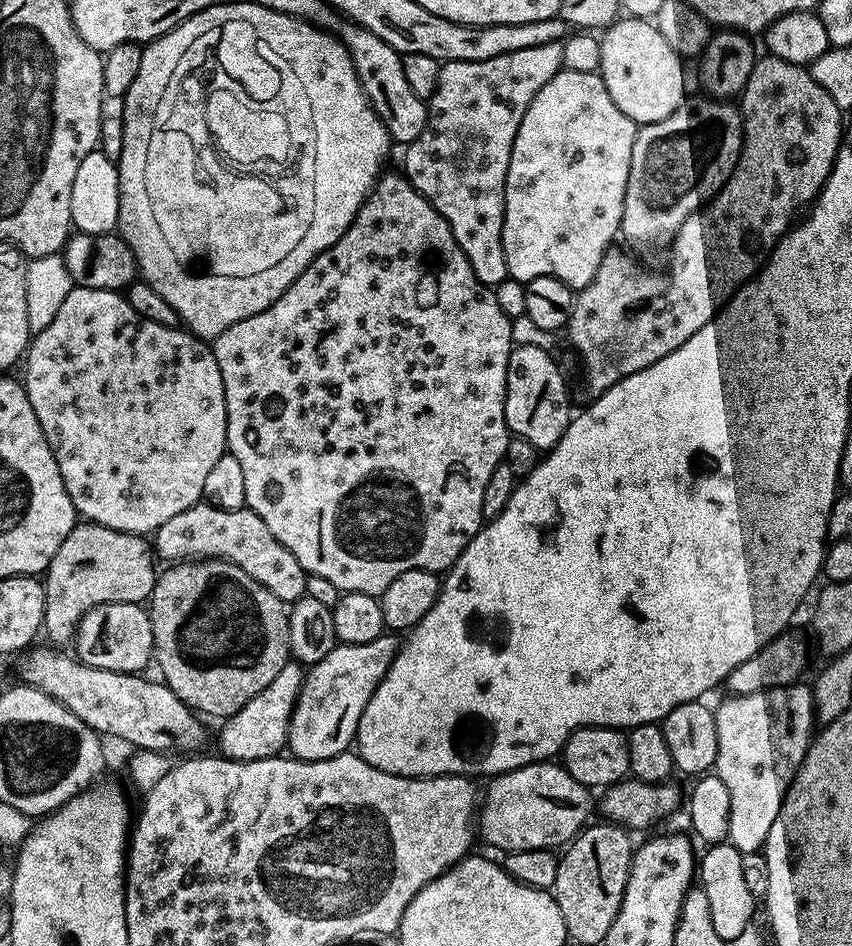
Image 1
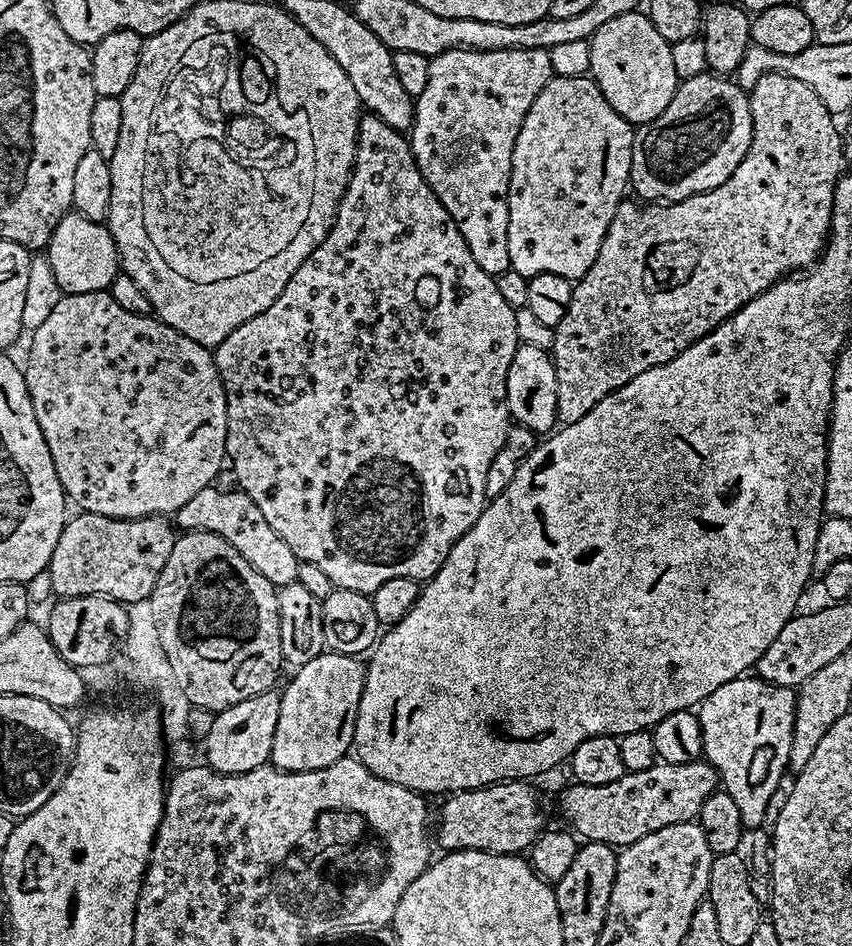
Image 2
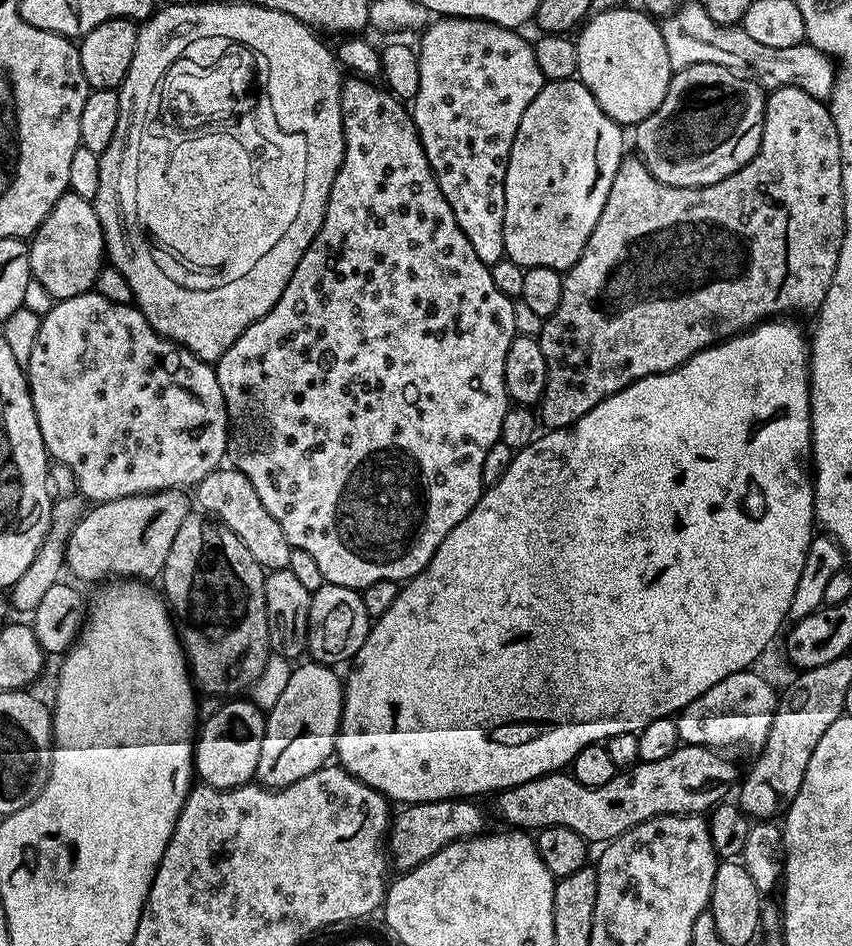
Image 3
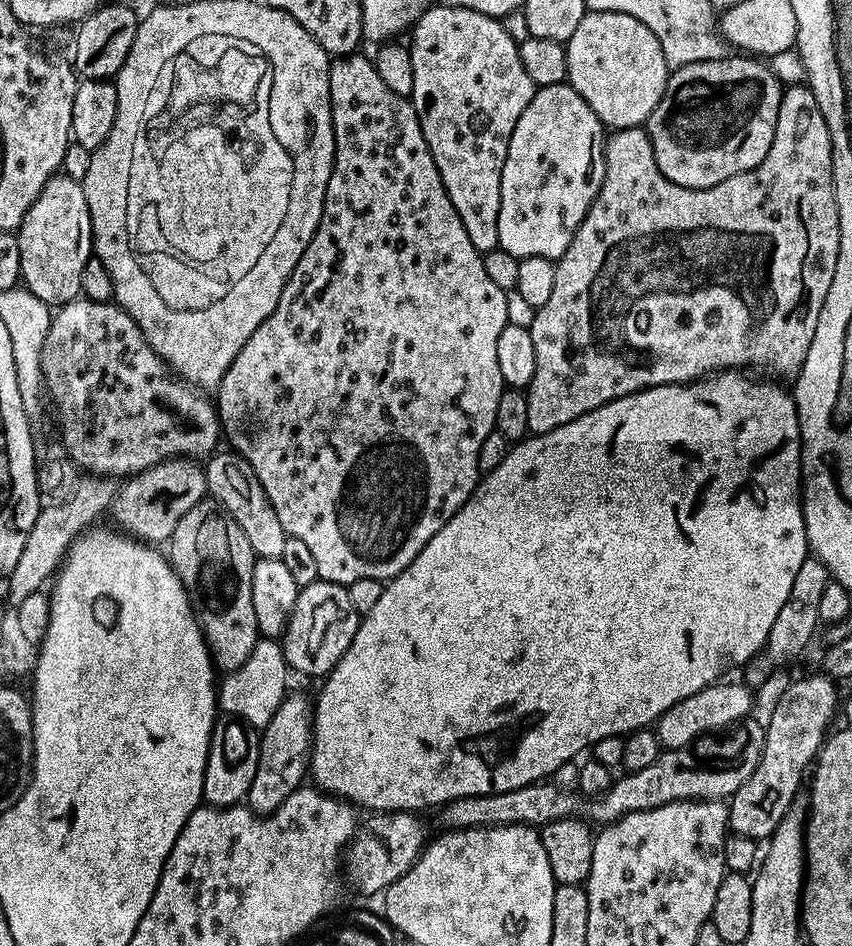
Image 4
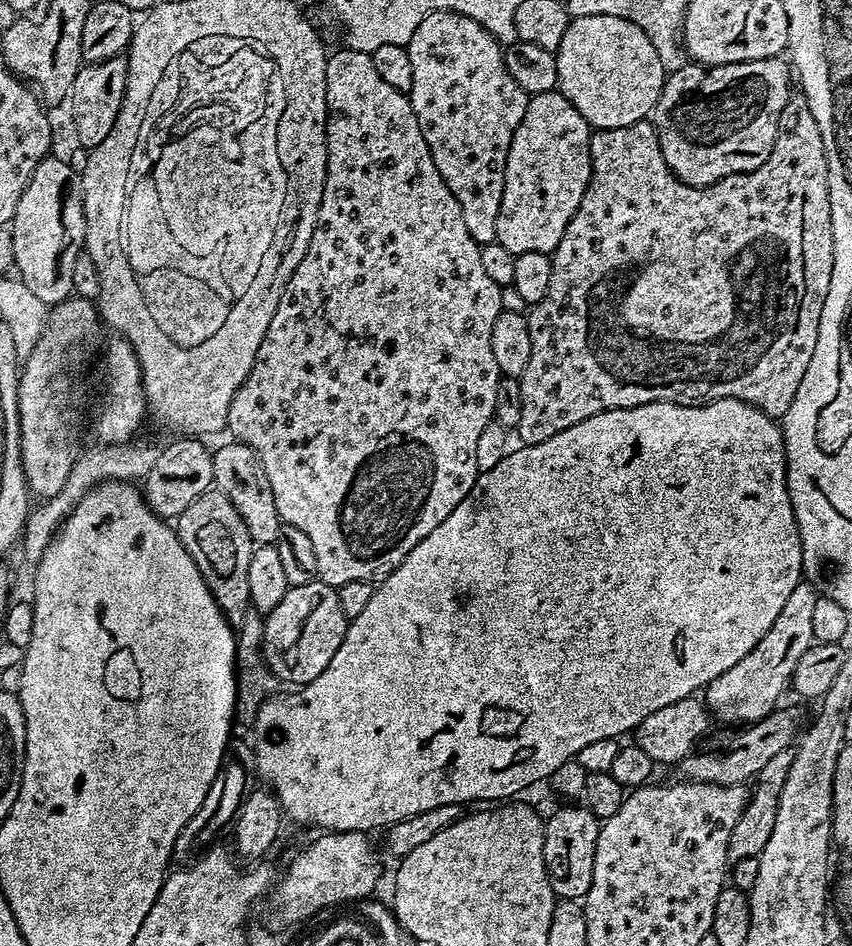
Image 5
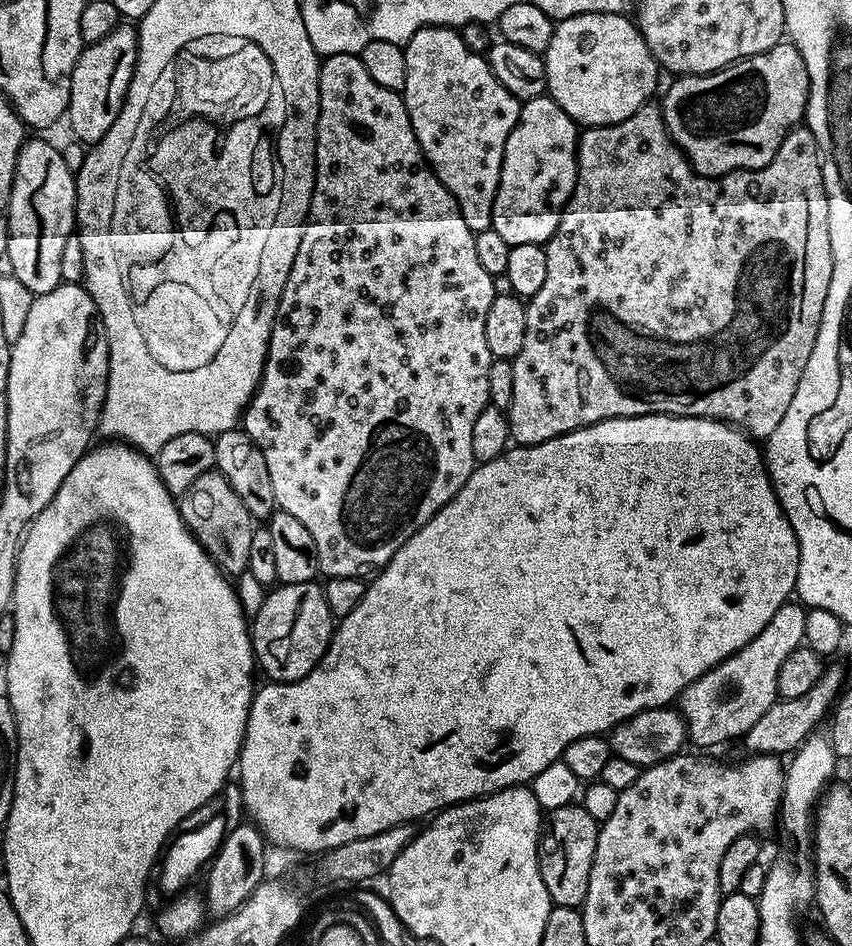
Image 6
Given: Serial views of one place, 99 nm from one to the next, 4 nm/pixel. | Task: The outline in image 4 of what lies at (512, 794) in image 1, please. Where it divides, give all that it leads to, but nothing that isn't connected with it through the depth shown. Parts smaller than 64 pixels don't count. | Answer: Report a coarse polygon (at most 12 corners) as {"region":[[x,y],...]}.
{"region":[[415,812],[369,817],[346,849],[358,891],[383,893],[426,847]]}

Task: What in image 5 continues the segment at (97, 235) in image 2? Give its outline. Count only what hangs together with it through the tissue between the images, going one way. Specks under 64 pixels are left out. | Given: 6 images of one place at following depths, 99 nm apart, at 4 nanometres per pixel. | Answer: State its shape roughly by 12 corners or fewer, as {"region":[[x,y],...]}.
{"region":[[38,162],[12,215],[14,268],[47,306],[85,251],[78,176]]}

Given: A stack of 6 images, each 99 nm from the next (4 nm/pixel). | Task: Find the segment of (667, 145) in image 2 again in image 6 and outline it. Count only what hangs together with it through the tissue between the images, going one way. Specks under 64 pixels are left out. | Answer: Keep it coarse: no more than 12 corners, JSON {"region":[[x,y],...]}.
{"region":[[791,42],[681,75],[664,125],[699,176],[764,168],[805,119]]}

